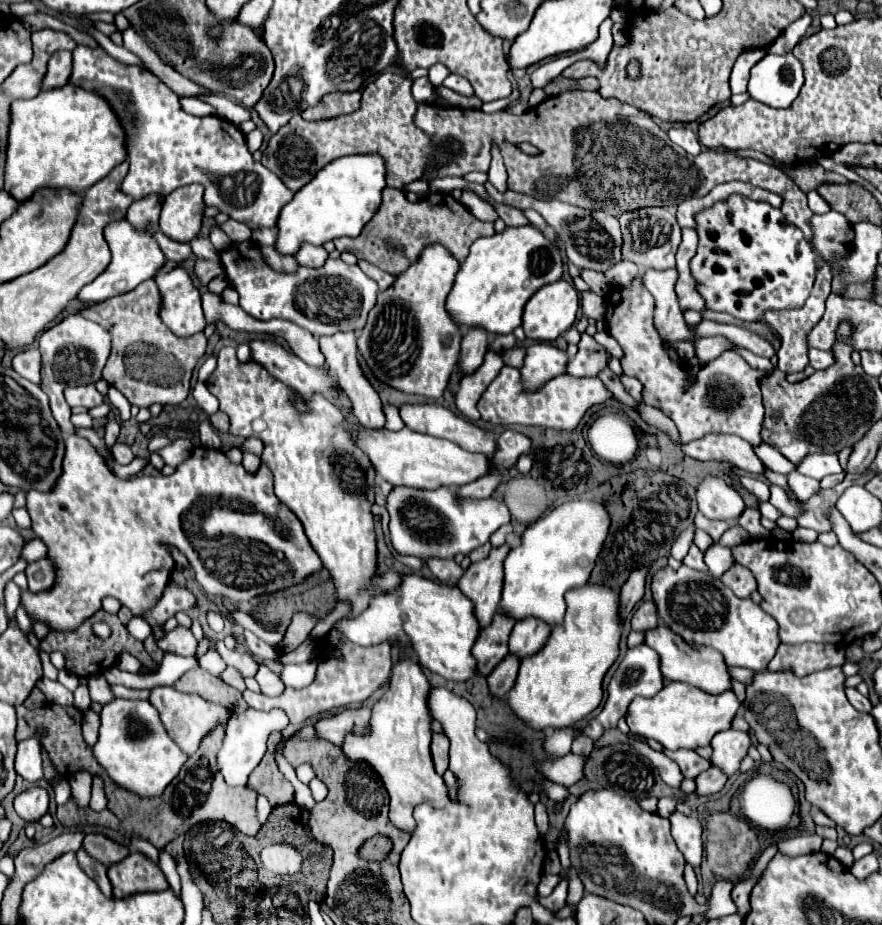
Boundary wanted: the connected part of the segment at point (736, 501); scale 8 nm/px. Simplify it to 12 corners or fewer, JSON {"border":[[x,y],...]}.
{"border":[[721,478],[699,484],[699,510],[711,520],[735,522],[745,504]]}

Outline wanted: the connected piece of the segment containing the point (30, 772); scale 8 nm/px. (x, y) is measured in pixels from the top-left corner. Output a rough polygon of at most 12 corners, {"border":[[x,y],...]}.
{"border":[[19,742],[15,770],[29,782],[43,778],[41,742]]}

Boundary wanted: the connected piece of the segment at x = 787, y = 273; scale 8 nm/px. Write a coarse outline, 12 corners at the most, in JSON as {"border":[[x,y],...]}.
{"border":[[779,208],[697,216],[709,310],[755,322],[805,304],[813,252]]}

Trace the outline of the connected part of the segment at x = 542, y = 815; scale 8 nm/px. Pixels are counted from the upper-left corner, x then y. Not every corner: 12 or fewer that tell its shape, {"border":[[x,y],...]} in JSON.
{"border":[[543,802],[535,805],[535,824],[541,836],[547,832],[549,816]]}

